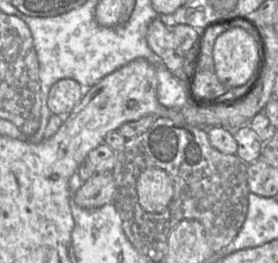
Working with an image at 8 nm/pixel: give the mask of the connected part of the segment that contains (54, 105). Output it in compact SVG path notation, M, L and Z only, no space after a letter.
M65 78L51 87L48 95L48 107L52 114L69 115L85 95L85 88L76 80Z

